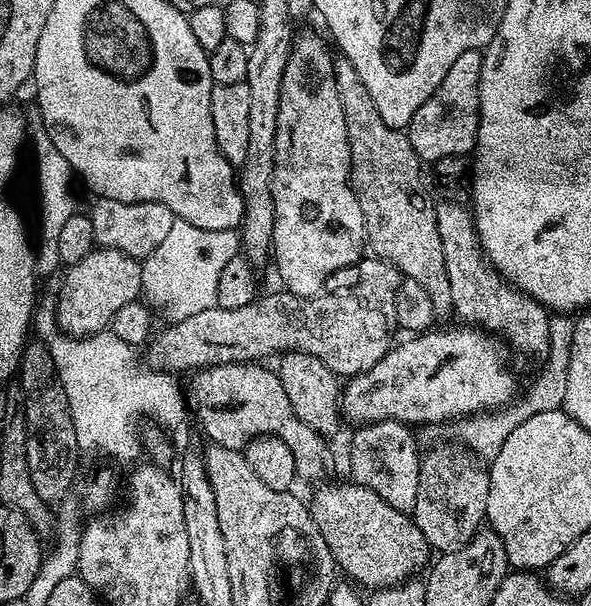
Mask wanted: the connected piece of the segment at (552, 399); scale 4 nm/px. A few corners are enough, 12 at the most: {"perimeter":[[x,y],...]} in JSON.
{"perimeter":[[550,316],[538,381],[513,402],[457,421],[475,457],[493,460],[537,412],[562,408],[575,317]]}

